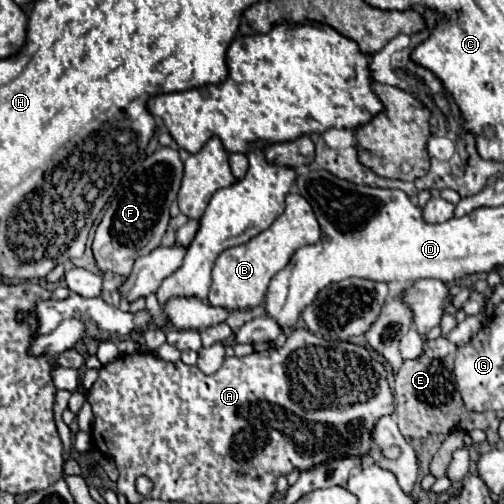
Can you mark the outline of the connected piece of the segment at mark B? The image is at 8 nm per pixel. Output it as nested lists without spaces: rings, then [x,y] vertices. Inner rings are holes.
[[[296,190],[290,192],[286,196],[286,210],[274,220],[274,224],[268,230],[260,232],[256,238],[252,238],[246,244],[224,250],[218,256],[216,266],[212,270],[212,286],[210,286],[210,296],[208,296],[210,304],[222,306],[228,310],[254,308],[262,304],[272,276],[288,264],[290,256],[298,248],[306,244],[316,244],[318,240],[320,240],[320,226],[318,226],[312,206]]]

